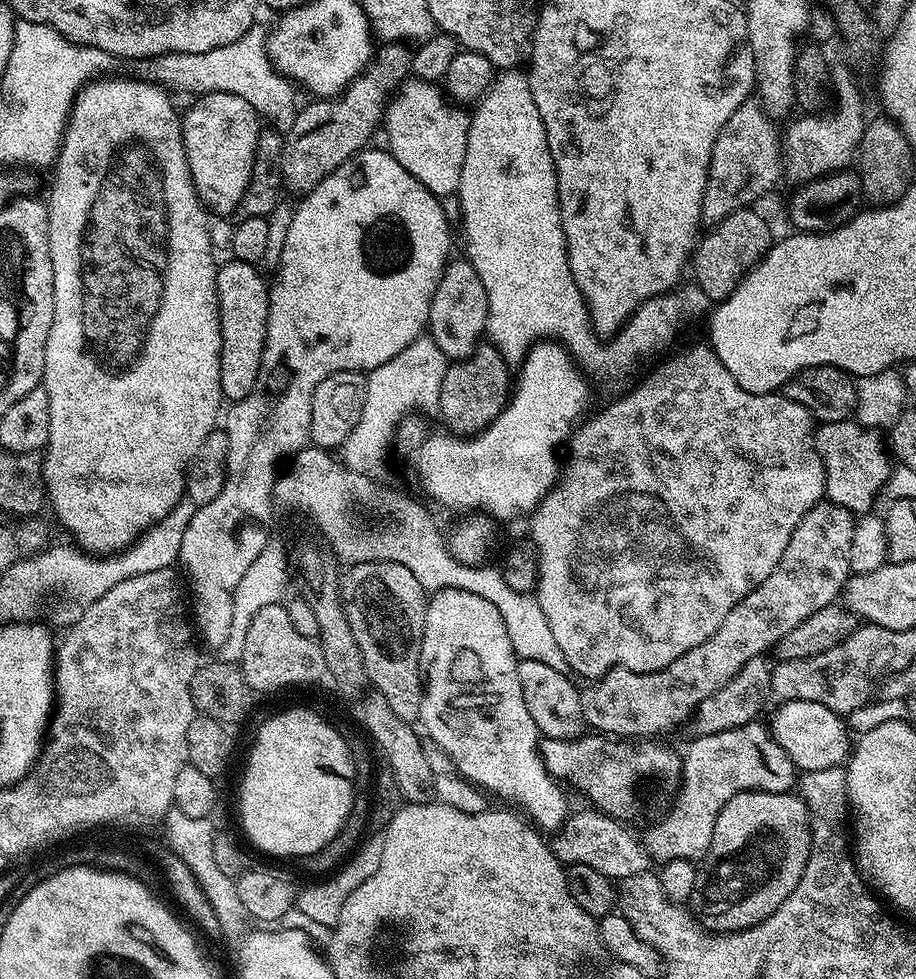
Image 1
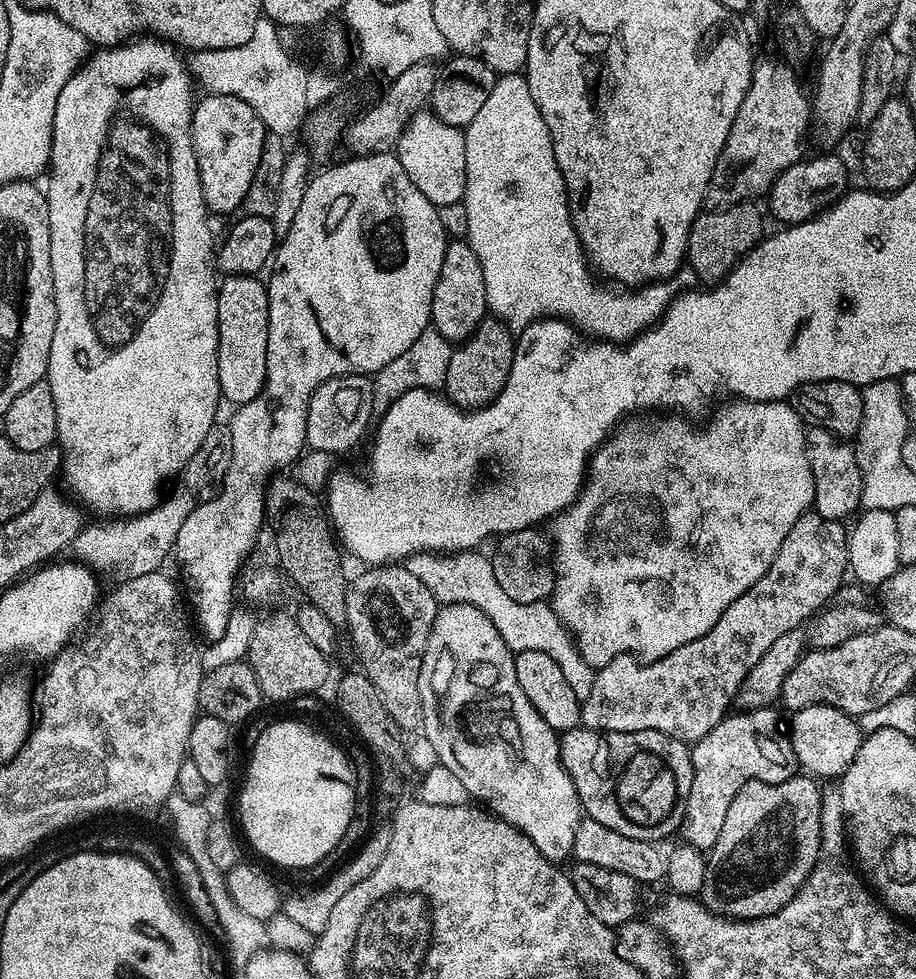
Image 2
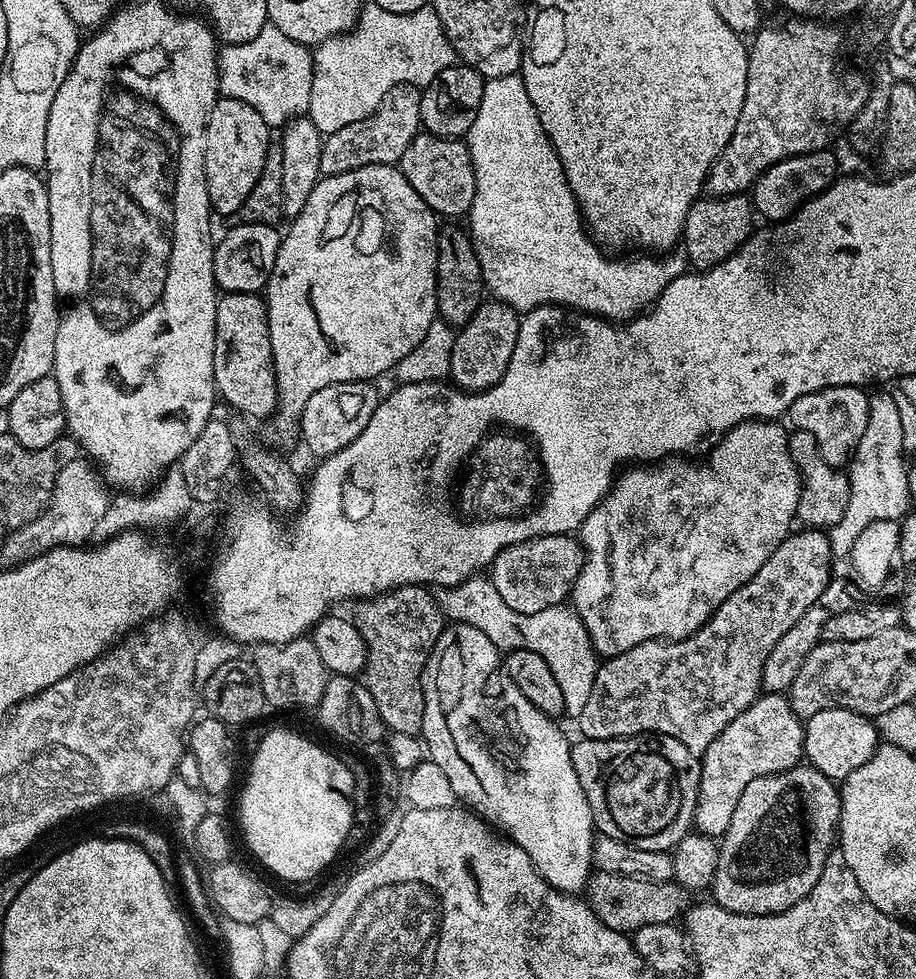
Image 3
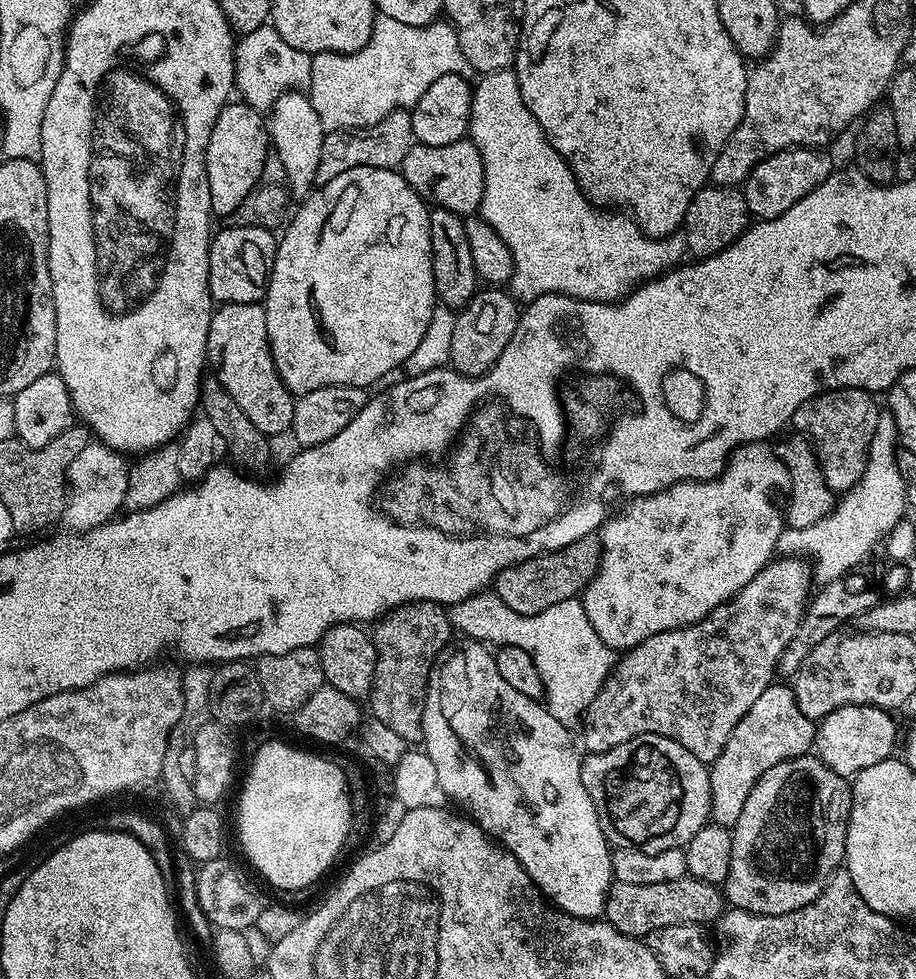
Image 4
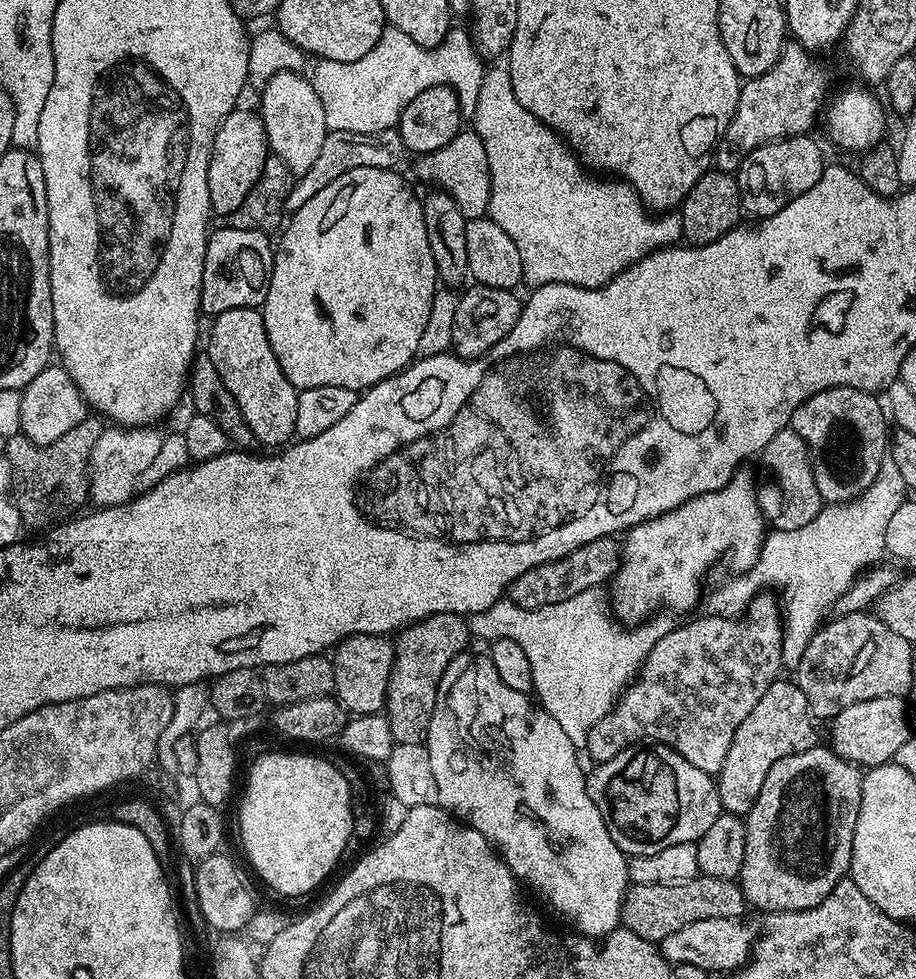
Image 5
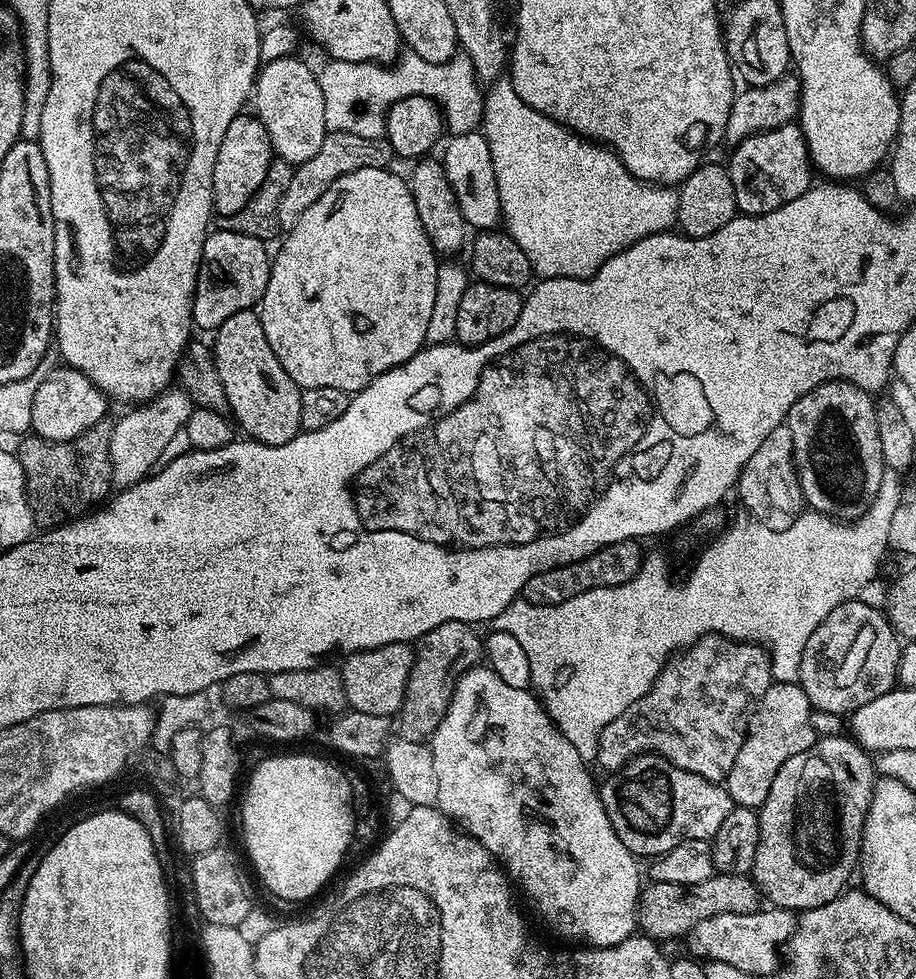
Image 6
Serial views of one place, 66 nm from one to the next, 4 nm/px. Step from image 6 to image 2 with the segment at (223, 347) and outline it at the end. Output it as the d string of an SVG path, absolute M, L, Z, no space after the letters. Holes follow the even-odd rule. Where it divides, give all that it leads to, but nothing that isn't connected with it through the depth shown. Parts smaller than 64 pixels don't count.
M225 275L218 284L218 382L220 395L232 406L258 398L266 382L266 342L268 341L268 289L256 276Z

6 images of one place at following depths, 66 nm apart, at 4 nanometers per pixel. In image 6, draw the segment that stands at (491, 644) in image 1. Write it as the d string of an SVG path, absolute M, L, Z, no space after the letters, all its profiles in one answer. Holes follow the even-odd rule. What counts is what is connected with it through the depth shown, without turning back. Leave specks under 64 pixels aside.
M490 666L463 669L458 679L451 685L448 708L438 722L430 747L434 758L434 774L438 774L438 798L435 807L439 808L453 824L463 829L469 836L473 836L502 865L505 873L514 881L515 887L517 889L520 887L532 899L532 904L540 911L541 918L558 935L580 940L576 942L583 942L593 948L609 948L637 931L642 868L636 865L639 864L637 857L632 855L632 851L622 842L622 838L614 834L614 826L610 826L610 818L606 818L606 810L600 801L597 781L592 781L592 776L588 773L589 765L578 754L578 750L574 750L574 746L570 746L566 737L556 729L556 723L544 711L543 703L528 688L506 686L506 682L502 682L502 678L498 678L498 674Z

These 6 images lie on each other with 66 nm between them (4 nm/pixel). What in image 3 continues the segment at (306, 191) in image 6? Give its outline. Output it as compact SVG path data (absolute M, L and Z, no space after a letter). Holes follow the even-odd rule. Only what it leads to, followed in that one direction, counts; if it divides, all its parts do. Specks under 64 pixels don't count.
M410 84L394 86L368 117L325 135L321 146L321 177L346 174L346 170L358 170L362 166L399 165L406 146L422 132L420 93L419 87Z

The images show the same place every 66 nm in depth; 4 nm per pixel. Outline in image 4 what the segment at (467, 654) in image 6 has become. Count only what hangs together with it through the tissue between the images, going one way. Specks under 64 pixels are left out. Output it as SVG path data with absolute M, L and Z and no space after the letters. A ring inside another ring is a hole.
M413 600L387 612L375 621L373 628L376 629L371 629L370 635L376 643L376 669L370 693L371 715L386 722L386 726L396 731L405 745L419 745L424 739L422 718L428 676L438 657L449 647L448 639L454 636L453 626L448 620L448 608L429 600Z

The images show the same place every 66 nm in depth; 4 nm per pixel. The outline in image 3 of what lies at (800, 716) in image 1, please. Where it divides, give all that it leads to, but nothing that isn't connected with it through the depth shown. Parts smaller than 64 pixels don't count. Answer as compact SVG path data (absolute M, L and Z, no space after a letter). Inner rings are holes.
M845 708L818 710L818 714L807 717L804 725L804 754L807 763L826 774L833 782L843 782L862 762L876 753L878 733L869 717L859 716Z

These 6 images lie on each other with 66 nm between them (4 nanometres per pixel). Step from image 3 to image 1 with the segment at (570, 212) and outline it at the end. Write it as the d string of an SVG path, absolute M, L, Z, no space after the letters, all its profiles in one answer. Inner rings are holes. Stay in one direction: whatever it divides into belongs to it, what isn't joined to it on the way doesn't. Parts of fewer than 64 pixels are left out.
M520 70L501 71L475 108L476 113L473 111L468 121L466 162L462 162L458 199L464 211L464 236L468 239L466 258L474 270L478 270L482 286L486 286L486 336L509 365L519 365L533 344L549 339L563 344L568 349L568 355L589 377L601 376L604 380L616 380L626 375L639 360L662 351L675 338L676 327L691 312L703 317L709 311L710 301L706 294L702 294L696 283L688 282L688 285L685 283L673 291L658 294L652 300L643 300L624 327L615 336L602 342L601 337L592 330L588 306L570 270L566 234L562 230L554 158L546 142L546 130L542 126L538 106L534 106L534 94L530 94L527 75Z

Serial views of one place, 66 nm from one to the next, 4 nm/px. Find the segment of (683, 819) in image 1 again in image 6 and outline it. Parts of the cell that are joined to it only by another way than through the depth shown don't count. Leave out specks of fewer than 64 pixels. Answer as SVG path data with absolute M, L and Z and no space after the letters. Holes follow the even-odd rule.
M775 682L770 685L747 721L742 750L738 750L734 766L730 766L726 787L733 805L737 808L761 808L766 802L766 794L770 794L774 774L782 770L782 762L794 758L794 754L802 754L802 750L815 744L817 739L814 709L800 685Z

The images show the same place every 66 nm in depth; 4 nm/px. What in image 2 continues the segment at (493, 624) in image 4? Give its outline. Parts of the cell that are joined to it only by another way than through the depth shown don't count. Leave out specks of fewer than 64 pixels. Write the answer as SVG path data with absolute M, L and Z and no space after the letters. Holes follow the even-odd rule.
M480 550L462 552L456 555L421 552L409 556L406 567L420 579L422 586L426 586L426 590L430 590L430 594L434 594L437 605L473 604L475 608L482 610L482 614L486 614L486 618L490 618L494 622L494 630L498 630L502 634L502 642L506 642L506 646L513 654L522 650L542 650L542 654L554 658L554 662L558 662L558 666L562 666L562 674L566 674L566 682L570 682L570 690L574 690L576 697L583 702L586 694L590 694L590 686L594 686L596 673L577 650L572 633L560 621L558 614L552 609L551 603L523 604L522 602L514 602L514 598L506 598L506 593L502 591L502 585L492 573L491 559L487 555L483 556L482 553L483 551Z

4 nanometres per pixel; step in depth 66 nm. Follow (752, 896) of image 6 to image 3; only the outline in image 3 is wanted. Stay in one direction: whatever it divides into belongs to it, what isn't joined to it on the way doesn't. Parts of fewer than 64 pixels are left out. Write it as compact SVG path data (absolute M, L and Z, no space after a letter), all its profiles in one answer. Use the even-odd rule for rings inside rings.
M599 870L593 871L588 877L586 899L602 923L610 926L610 930L618 930L625 934L637 932L642 926L679 921L690 907L688 889L672 880L646 882L638 878L626 878L622 874Z

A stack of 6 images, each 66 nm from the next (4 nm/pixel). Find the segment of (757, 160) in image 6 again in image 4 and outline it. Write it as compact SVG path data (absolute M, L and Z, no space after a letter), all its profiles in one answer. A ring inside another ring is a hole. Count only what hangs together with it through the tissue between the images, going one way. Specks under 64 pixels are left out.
M790 148L786 152L779 152L773 156L767 156L762 162L750 170L750 174L744 179L742 191L744 201L749 213L757 221L778 218L778 214L786 214L798 198L806 198L810 190L814 190L834 171L834 163L827 156L827 151L818 148Z

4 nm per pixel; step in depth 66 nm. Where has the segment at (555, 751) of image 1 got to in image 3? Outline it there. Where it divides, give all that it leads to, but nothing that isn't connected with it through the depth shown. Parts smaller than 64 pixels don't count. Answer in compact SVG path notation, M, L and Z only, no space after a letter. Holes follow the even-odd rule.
M655 734L618 736L615 740L585 740L580 738L577 741L572 744L572 761L574 762L574 770L578 774L578 782L582 782L582 790L586 794L586 802L590 802L592 823L595 831L601 836L618 838L618 842L626 842L630 846L638 846L638 850L666 852L675 848L677 842L693 827L696 818L696 803L698 802L698 790L700 789L700 762L697 756L690 754L690 750L686 750L686 746L682 746L682 742L678 742L678 738L657 736Z

